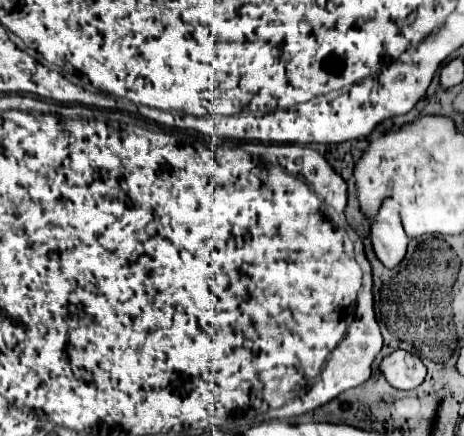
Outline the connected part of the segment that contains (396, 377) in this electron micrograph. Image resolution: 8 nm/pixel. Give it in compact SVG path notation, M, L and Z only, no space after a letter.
M395 351L381 361L381 371L389 385L395 389L415 389L425 379L425 365L417 355L407 351Z

